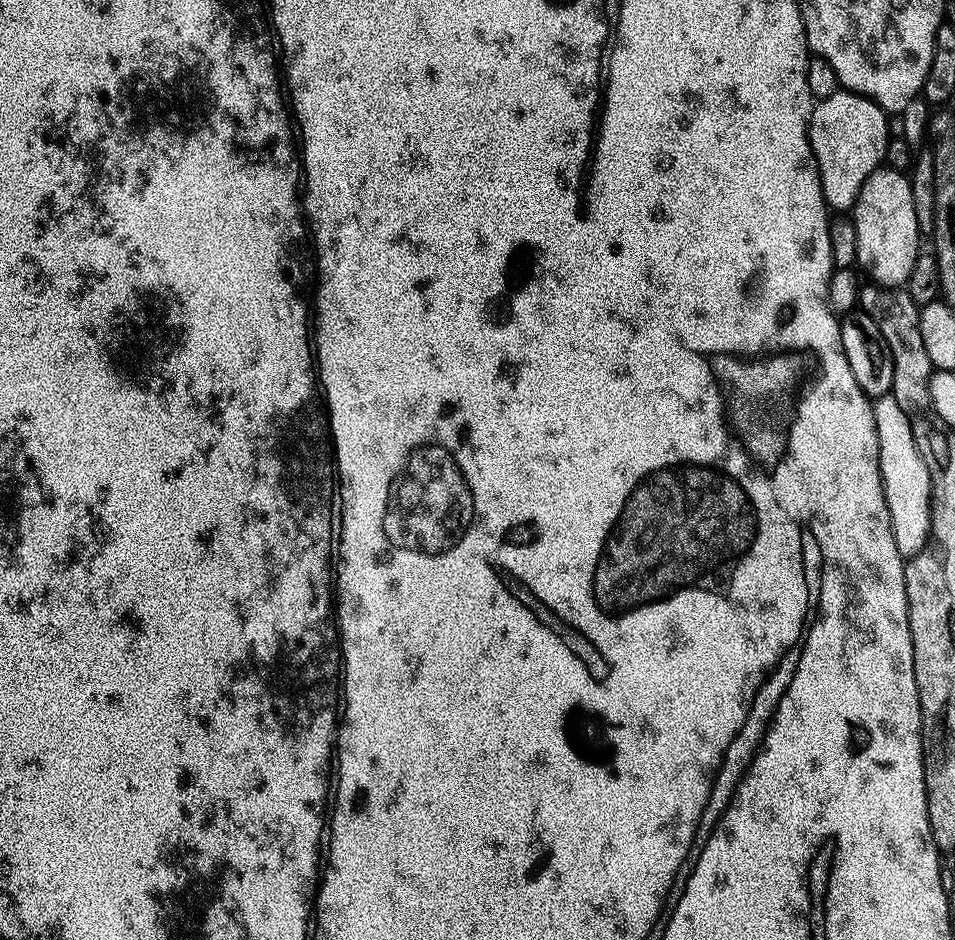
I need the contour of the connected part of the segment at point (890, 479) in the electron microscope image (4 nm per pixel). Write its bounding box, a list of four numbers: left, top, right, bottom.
[872,395,932,558]

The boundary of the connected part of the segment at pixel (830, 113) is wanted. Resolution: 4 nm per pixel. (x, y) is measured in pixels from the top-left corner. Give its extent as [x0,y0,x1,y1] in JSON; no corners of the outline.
[808,89,890,211]

